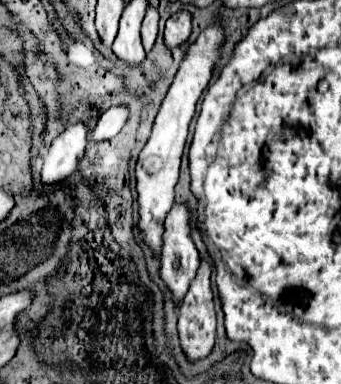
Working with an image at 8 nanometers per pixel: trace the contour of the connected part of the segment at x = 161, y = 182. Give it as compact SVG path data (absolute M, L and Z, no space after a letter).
M213 20L209 26L205 26L205 30L201 30L197 40L189 44L189 48L183 56L183 62L175 74L175 80L173 80L173 84L161 104L161 110L155 118L153 132L137 160L135 176L137 176L137 192L139 192L137 202L139 202L139 216L141 216L139 228L143 230L143 240L155 250L161 250L161 244L163 244L161 242L163 222L165 222L167 212L173 206L175 184L179 178L179 162L181 162L181 154L185 148L189 122L195 114L199 96L203 94L205 86L209 84L209 80L221 60L223 42L225 42L225 28L223 28L221 20Z

